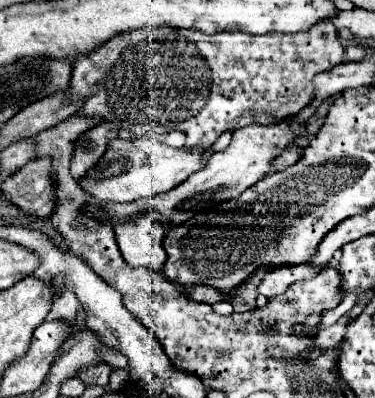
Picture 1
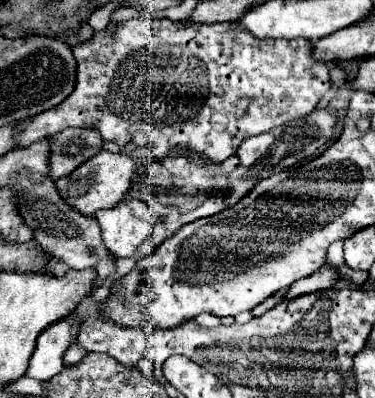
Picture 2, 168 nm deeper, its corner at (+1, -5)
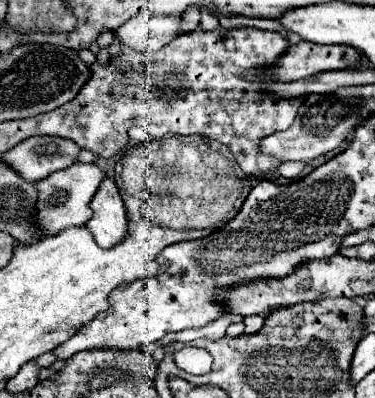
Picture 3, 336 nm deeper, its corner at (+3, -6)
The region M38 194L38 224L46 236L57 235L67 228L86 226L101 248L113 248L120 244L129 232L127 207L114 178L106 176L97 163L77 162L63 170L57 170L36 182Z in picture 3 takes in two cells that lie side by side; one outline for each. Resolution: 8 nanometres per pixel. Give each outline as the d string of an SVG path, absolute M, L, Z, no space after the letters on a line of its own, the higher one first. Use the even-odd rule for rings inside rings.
M77 162L36 182L39 191L37 201L38 224L44 229L45 235L53 236L67 230L67 228L86 226L88 220L93 217L91 208L93 197L106 177L105 170L100 168L97 163Z
M106 177L93 197L93 217L86 228L101 248L113 248L120 244L129 232L127 207L114 178Z

